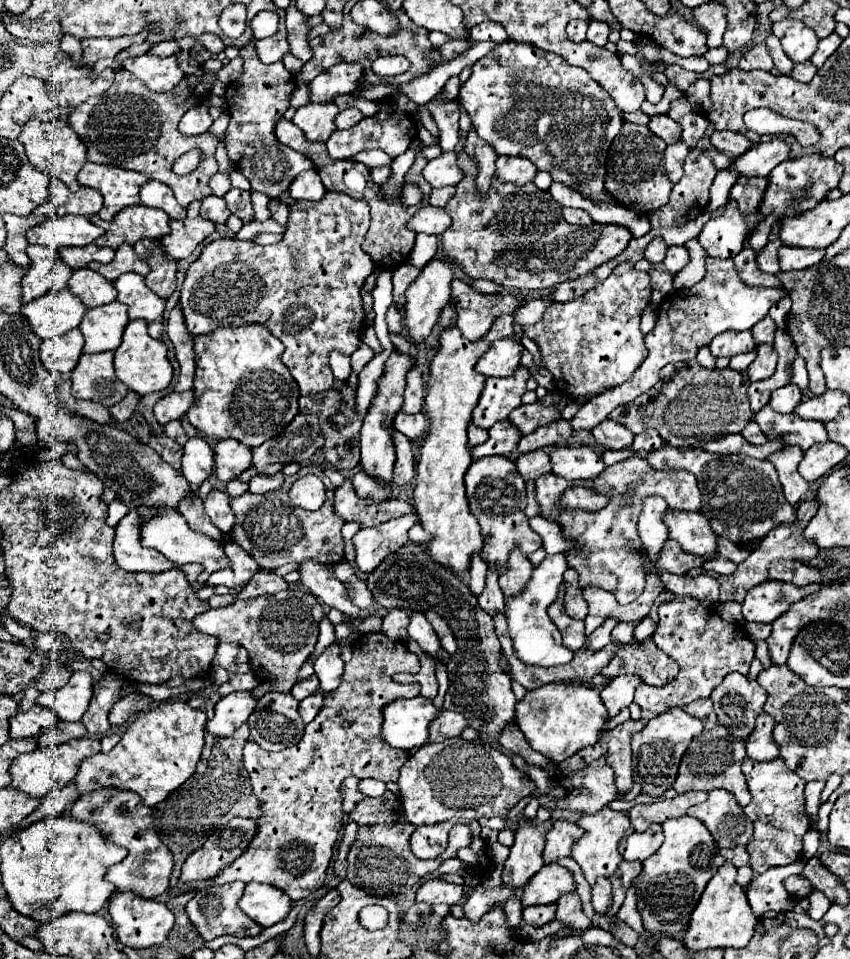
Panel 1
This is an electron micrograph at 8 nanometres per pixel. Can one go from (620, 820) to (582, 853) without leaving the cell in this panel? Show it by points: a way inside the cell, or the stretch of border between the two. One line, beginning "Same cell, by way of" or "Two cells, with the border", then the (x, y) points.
Same cell, by way of (592, 838)

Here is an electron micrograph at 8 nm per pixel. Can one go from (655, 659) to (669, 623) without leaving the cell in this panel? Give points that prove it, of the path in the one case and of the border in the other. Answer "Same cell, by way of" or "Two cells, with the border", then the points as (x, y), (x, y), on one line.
Two cells, with the border (644, 683), (663, 687), (671, 683), (679, 673), (678, 662), (674, 661), (672, 656), (658, 649), (652, 638)

